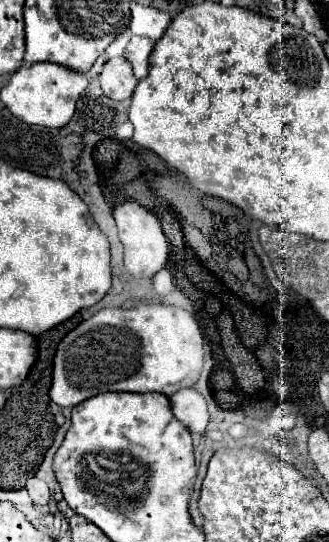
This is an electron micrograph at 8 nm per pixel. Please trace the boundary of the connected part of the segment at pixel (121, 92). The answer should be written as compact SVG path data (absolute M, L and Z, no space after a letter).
M125 57L109 59L103 67L103 73L99 75L99 83L103 93L113 101L129 99L137 87L137 79Z

